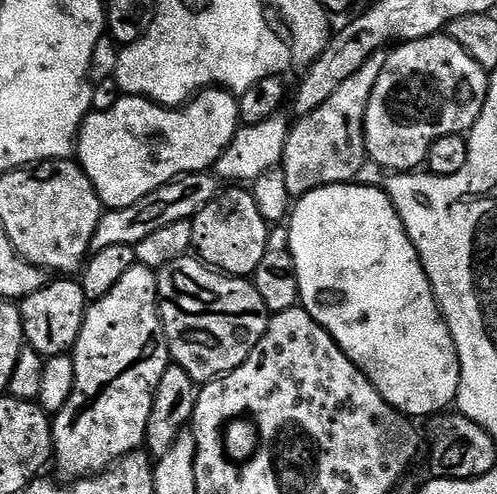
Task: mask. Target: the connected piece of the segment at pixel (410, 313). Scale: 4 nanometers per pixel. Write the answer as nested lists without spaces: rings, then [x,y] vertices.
[[[361,181],[327,185],[323,189],[315,189],[311,193],[300,196],[294,202],[287,220],[287,226],[291,237],[291,253],[295,257],[295,273],[299,277],[300,306],[337,342],[339,349],[343,349],[346,357],[376,385],[379,394],[396,411],[410,417],[418,417],[417,415],[436,417],[446,409],[452,408],[457,398],[457,390],[461,380],[461,366],[455,349],[455,341],[451,337],[451,329],[447,325],[447,321],[441,315],[441,306],[437,303],[433,286],[423,269],[419,253],[399,217],[395,205],[387,197],[387,193],[377,187],[366,187]]]

